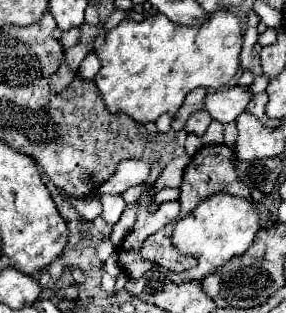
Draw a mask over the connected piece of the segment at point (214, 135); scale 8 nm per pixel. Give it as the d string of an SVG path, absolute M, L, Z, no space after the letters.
M214 120L214 122L208 126L208 130L204 132L202 140L204 140L204 144L216 144L216 142L222 144L222 142L224 142L224 126Z

